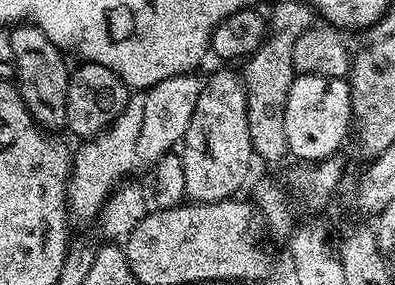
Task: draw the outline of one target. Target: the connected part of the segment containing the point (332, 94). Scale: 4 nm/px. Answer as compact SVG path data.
M307 74L306 76L294 75L291 90L287 94L287 106L283 114L283 130L287 130L287 146L289 156L301 162L316 162L336 157L337 147L345 140L345 135L350 135L353 122L353 90L348 79L327 78Z

